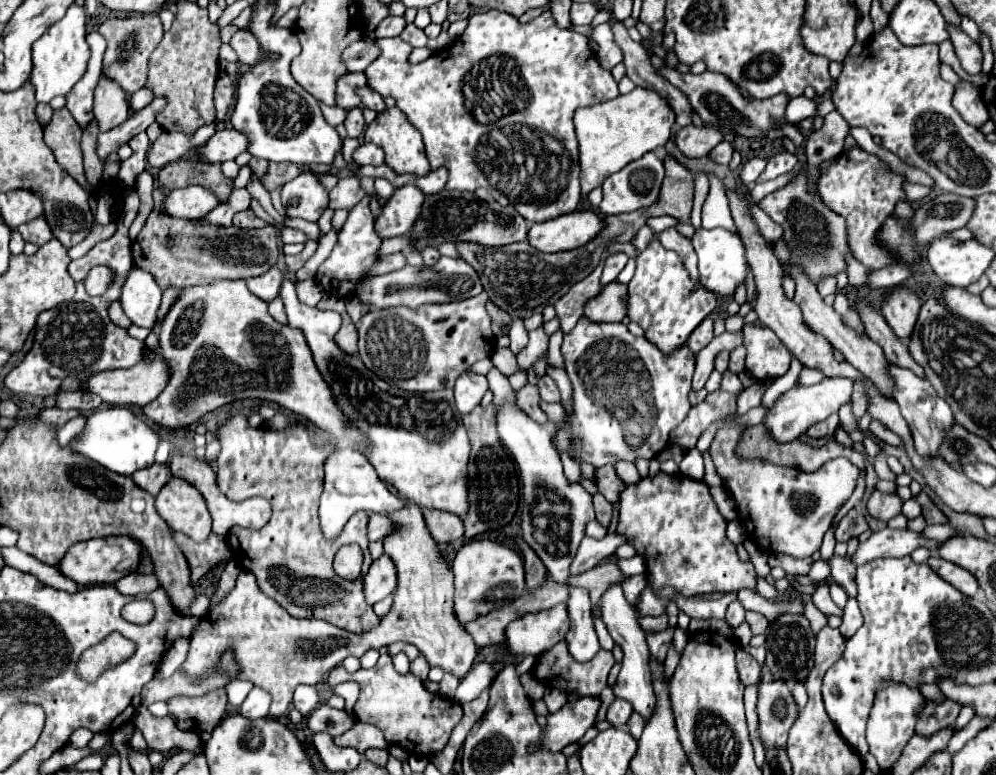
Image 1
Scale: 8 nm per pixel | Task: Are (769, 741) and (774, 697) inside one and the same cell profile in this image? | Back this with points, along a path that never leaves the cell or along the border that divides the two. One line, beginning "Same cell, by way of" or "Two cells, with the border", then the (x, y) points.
Same cell, by way of (765, 709)

